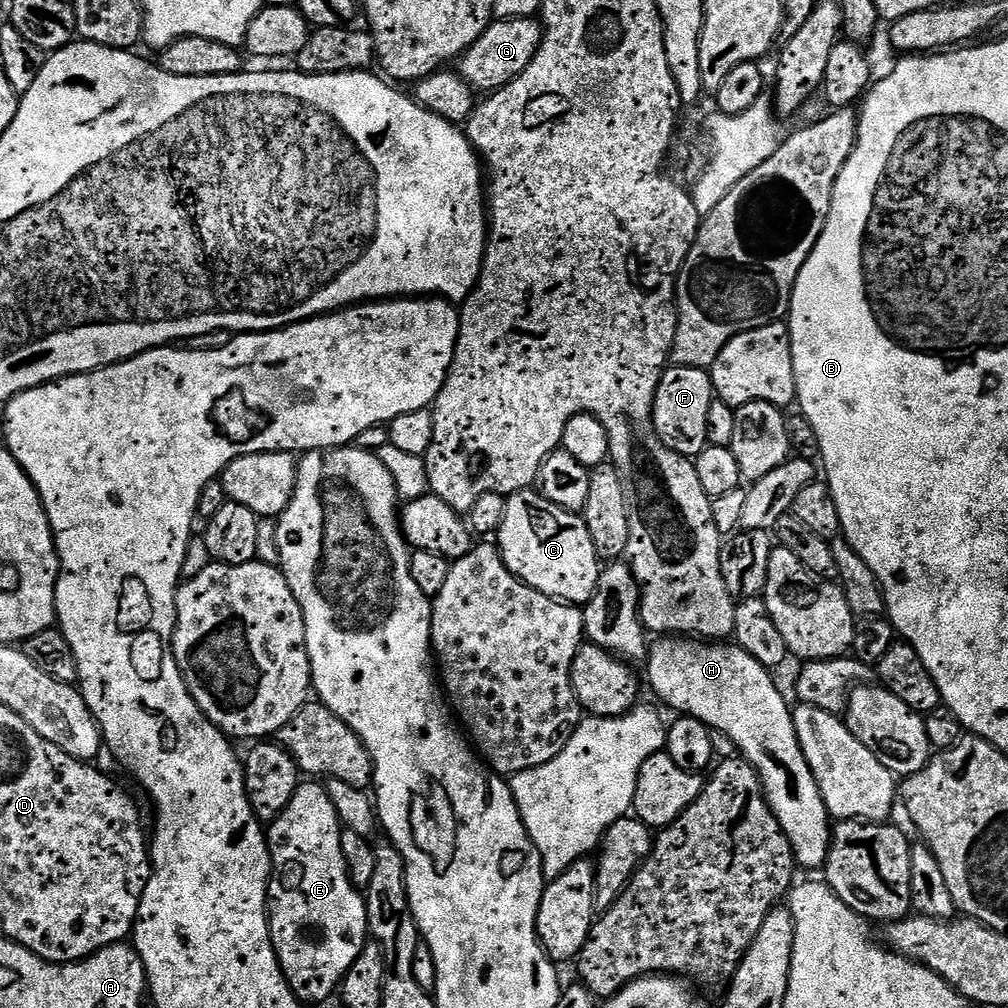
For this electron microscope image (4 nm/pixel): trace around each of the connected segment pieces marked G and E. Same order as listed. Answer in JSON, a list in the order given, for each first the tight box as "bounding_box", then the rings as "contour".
[{"bounding_box":[458,16,544,94],"contour":[[[530,16],[513,20],[493,19],[482,38],[478,38],[478,42],[474,42],[474,46],[467,48],[460,57],[458,73],[472,89],[491,94],[498,88],[505,88],[514,78],[518,78],[518,74],[526,71],[543,43],[544,29],[539,19]]]},{"bounding_box":[267,782,370,1004],"contour":[[[320,782],[301,783],[300,789],[290,798],[290,806],[282,810],[278,819],[271,821],[267,829],[268,849],[272,855],[272,877],[268,879],[268,929],[272,935],[272,945],[276,951],[276,957],[280,963],[280,968],[284,972],[288,985],[292,987],[292,992],[296,995],[297,1000],[308,1004],[320,1004],[323,1000],[333,999],[334,993],[339,989],[340,983],[344,981],[344,975],[354,966],[354,958],[362,954],[365,944],[369,943],[370,933],[368,930],[368,902],[362,895],[361,889],[352,885],[352,879],[348,876],[348,867],[342,858],[342,842],[340,833],[342,825],[338,814],[334,810],[334,802],[330,802],[328,789]]]}]

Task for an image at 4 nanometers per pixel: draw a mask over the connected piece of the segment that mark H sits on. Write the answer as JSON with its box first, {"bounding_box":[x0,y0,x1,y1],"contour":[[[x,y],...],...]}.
{"bounding_box":[647,638,833,869],"contour":[[[660,638],[657,644],[655,641],[649,647],[647,664],[648,680],[658,699],[665,700],[676,714],[693,716],[712,731],[726,734],[726,738],[736,744],[739,755],[749,760],[754,770],[759,772],[764,796],[790,842],[797,865],[801,869],[823,869],[828,860],[828,847],[832,844],[833,825],[830,823],[818,782],[796,737],[792,721],[793,709],[788,708],[779,686],[772,681],[773,673],[763,668],[753,656],[746,654],[744,648],[728,642],[705,642],[700,638]]]}

